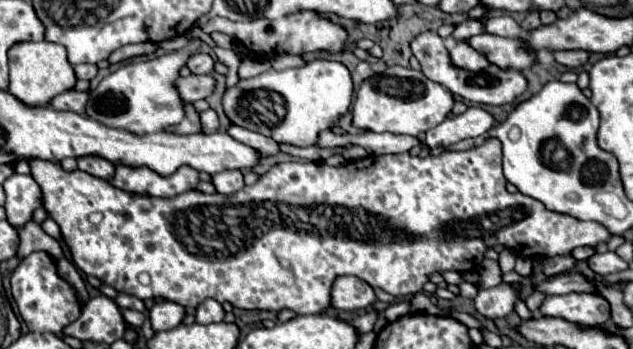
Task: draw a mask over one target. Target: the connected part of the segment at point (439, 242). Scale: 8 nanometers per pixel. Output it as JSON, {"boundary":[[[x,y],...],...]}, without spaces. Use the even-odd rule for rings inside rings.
{"boundary":[[[486,138],[482,146],[464,150],[464,152],[444,152],[438,156],[412,156],[410,152],[402,154],[384,154],[376,156],[370,154],[364,160],[352,160],[344,166],[328,166],[326,162],[288,162],[288,164],[276,164],[272,166],[264,176],[258,178],[256,184],[244,186],[236,194],[224,196],[224,194],[204,194],[198,190],[182,192],[170,200],[150,200],[146,196],[126,196],[126,192],[114,188],[108,180],[90,176],[88,172],[74,170],[66,172],[60,162],[52,160],[38,160],[38,158],[26,158],[30,166],[30,174],[36,180],[36,184],[42,190],[42,206],[48,212],[48,216],[60,226],[60,234],[64,244],[68,246],[72,260],[78,270],[82,270],[88,276],[96,276],[102,284],[112,286],[118,292],[136,296],[140,300],[148,298],[164,298],[178,302],[182,306],[198,306],[206,298],[214,298],[216,302],[224,304],[230,302],[236,308],[242,310],[274,310],[280,312],[284,308],[294,310],[296,314],[320,314],[330,306],[330,284],[340,274],[360,274],[360,278],[368,284],[376,284],[378,288],[384,288],[396,298],[408,298],[422,290],[424,282],[428,282],[428,276],[432,272],[476,272],[484,260],[484,252],[488,246],[502,244],[510,250],[514,250],[518,256],[524,258],[544,258],[544,256],[558,256],[568,254],[576,246],[598,246],[602,242],[608,242],[610,232],[598,224],[598,222],[582,222],[578,218],[550,212],[546,210],[538,200],[524,196],[524,194],[508,194],[506,180],[502,174],[502,144],[496,138]]]}

